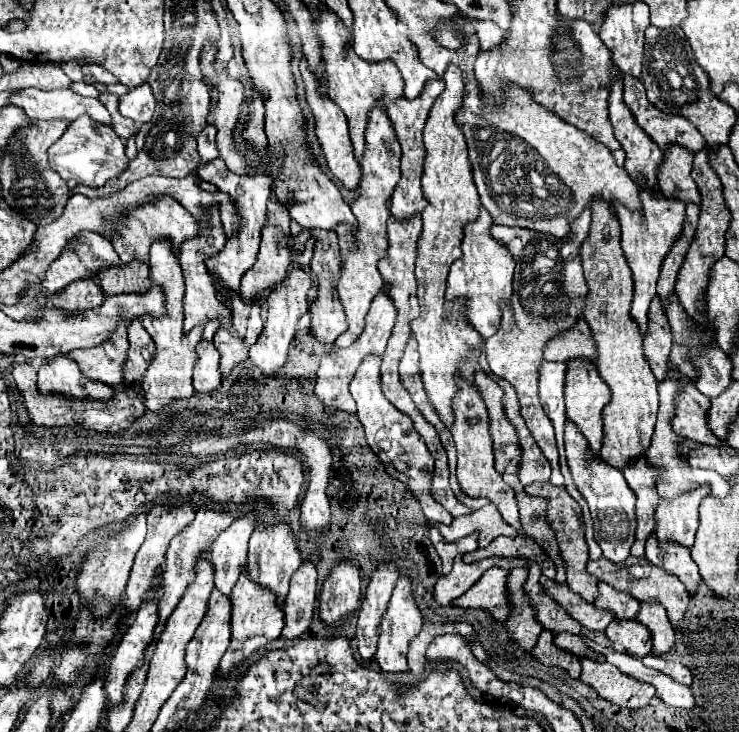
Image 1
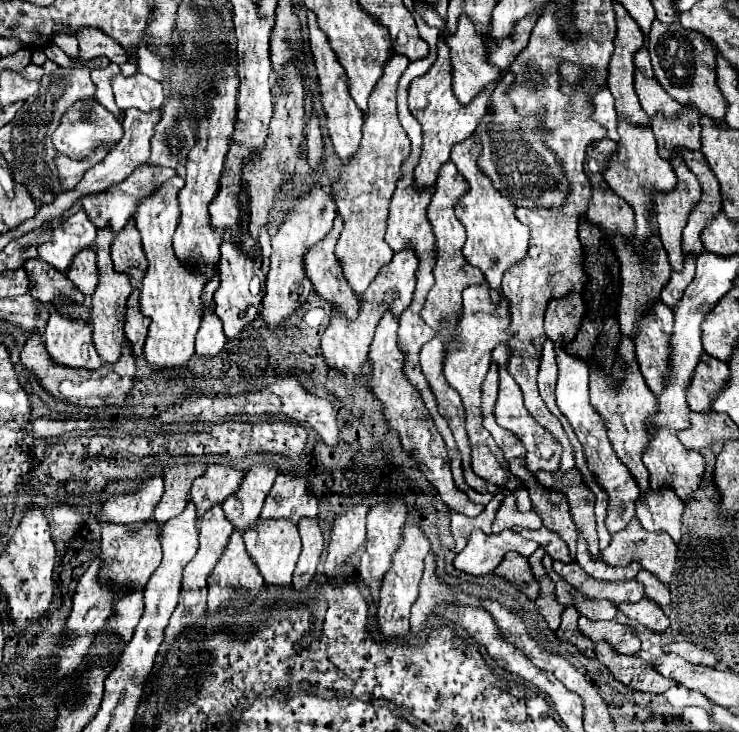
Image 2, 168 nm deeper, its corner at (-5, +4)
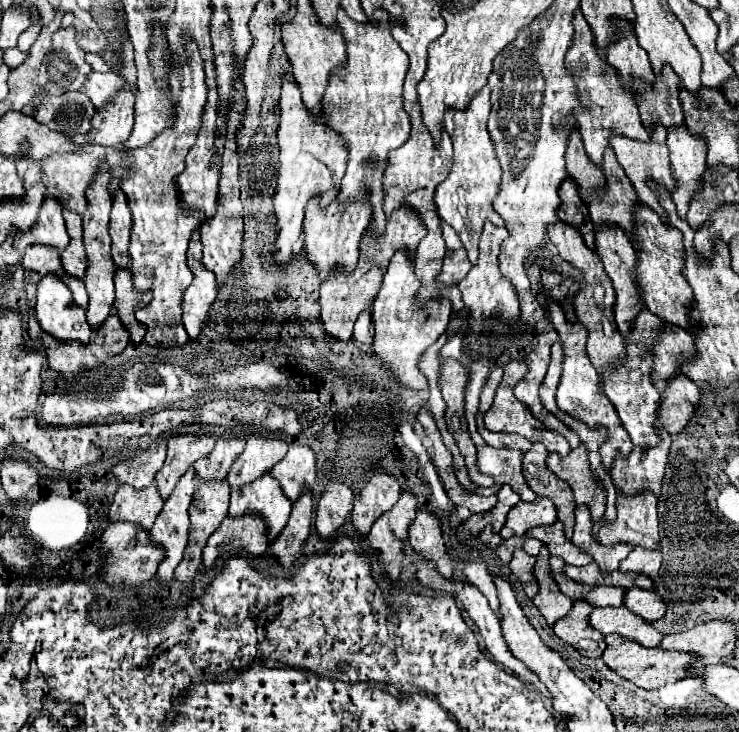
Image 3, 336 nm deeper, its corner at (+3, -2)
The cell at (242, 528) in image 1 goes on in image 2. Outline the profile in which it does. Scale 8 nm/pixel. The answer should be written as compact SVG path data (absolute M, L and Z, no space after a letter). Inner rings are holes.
M256 464L244 476L240 490L234 496L230 496L222 506L224 516L232 522L234 530L240 530L240 534L244 534L248 526L256 524L264 506L264 498L272 490L274 478L276 468L272 464Z

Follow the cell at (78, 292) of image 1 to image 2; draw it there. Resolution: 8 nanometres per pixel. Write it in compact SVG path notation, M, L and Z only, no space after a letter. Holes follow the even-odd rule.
M82 250L72 260L72 266L68 270L68 278L84 296L92 296L92 290L96 290L96 282L98 282L96 254L92 250Z

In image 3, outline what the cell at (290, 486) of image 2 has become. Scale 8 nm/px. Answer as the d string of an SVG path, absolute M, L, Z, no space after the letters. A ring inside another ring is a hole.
M292 444L286 456L274 464L272 476L280 480L282 490L294 502L298 500L304 482L316 482L316 454L310 446Z

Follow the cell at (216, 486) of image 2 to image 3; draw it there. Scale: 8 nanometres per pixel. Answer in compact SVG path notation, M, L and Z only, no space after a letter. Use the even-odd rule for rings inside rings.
M218 438L214 450L208 456L196 460L194 464L196 476L202 482L224 480L236 456L240 454L240 450L244 450L244 444L246 444L244 438Z

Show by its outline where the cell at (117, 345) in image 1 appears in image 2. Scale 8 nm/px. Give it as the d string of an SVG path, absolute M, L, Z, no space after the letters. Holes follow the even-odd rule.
M110 228L98 230L96 236L96 256L98 256L98 272L100 282L92 296L92 340L94 348L104 364L116 364L122 354L122 342L124 342L124 314L126 314L126 300L132 294L132 286L126 274L120 274L112 268L110 260L110 244L114 240L114 232Z

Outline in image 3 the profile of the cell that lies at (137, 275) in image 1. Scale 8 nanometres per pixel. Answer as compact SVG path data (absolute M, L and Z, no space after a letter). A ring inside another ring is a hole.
M114 194L114 206L110 214L110 236L112 236L112 260L120 268L128 268L128 240L132 228L132 212L128 212L128 200L118 200Z

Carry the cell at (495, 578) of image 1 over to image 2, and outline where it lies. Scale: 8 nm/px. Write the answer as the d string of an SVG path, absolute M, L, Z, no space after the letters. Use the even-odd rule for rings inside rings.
M508 552L502 558L500 566L496 566L494 576L500 576L506 582L514 584L528 600L536 600L536 596L538 596L538 582L536 582L536 578L530 572L528 558L520 556L516 552Z

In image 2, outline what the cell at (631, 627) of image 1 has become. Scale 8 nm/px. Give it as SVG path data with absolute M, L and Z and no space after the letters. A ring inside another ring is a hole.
M640 600L636 604L628 604L628 602L622 602L618 606L618 610L628 616L630 620L636 620L640 622L642 626L646 626L648 630L652 630L654 634L662 634L666 628L668 628L668 618L664 616L664 612L660 610L660 606L656 606L654 602L650 600Z

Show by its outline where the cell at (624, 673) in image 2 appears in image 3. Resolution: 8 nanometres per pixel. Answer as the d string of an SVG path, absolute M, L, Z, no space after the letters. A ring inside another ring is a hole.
M608 634L606 636L606 650L602 654L602 660L614 670L618 672L622 678L634 682L640 688L646 690L656 690L662 688L668 682L676 682L680 678L688 676L688 664L696 662L696 654L692 652L676 652L676 650L662 650L662 648L644 648L640 644L636 644L634 640L624 640L622 636L616 634Z

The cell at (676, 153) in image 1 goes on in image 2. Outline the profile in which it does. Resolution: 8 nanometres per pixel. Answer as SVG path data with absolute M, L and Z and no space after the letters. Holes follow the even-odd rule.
M682 108L676 120L656 114L652 118L652 132L660 158L668 162L672 156L682 156L682 150L700 150L700 114L694 108Z

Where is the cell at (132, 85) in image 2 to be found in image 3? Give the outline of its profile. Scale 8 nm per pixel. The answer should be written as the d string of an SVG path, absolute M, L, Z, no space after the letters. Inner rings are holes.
M92 70L88 74L83 91L92 100L92 104L96 108L102 108L108 102L108 98L122 88L122 84L124 84L124 80L120 80L114 72L102 74L102 72L94 72ZM88 92L94 92L94 94L88 94Z

